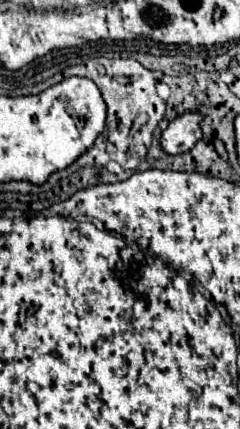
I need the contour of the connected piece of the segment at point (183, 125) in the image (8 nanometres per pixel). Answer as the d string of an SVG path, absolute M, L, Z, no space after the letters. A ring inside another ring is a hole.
M186 111L178 115L168 127L162 131L160 145L166 153L178 155L190 151L200 141L200 111Z

